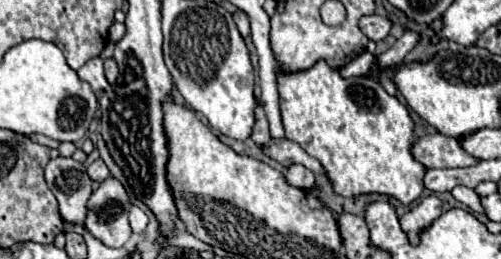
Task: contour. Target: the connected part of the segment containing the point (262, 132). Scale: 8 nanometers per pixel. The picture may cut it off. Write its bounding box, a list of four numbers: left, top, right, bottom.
[251,105,271,147]

